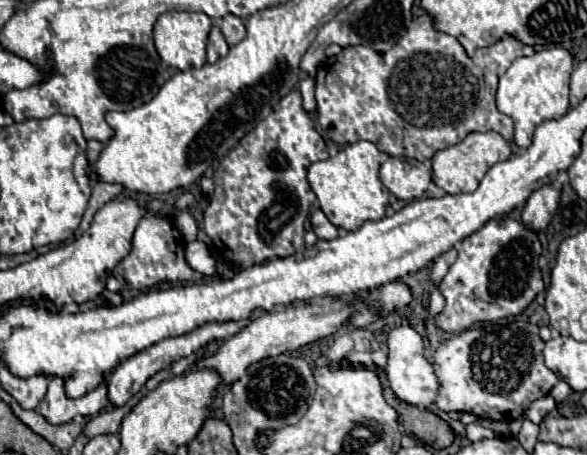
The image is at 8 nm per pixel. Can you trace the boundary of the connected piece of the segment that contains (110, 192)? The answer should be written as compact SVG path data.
M92 181L92 195L90 195L90 201L88 201L88 209L86 209L86 215L84 215L84 223L80 227L80 231L84 231L92 219L92 215L104 205L108 203L110 199L118 197L120 193L124 191L122 185L108 185L108 183L100 183L100 181Z

